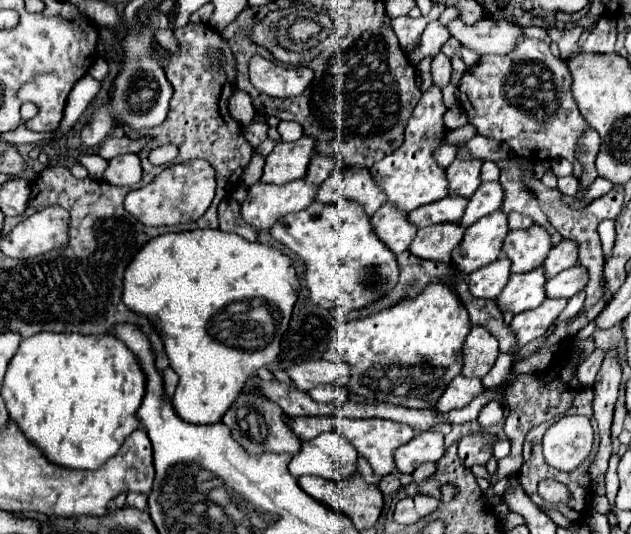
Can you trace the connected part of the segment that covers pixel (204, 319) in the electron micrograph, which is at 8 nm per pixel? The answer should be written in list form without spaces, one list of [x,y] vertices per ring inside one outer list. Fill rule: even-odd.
[[[186,230],[176,234],[162,234],[144,244],[132,264],[124,272],[124,304],[140,314],[146,314],[158,328],[170,366],[180,376],[172,404],[182,420],[192,424],[220,422],[226,408],[236,400],[244,380],[256,376],[258,368],[270,366],[280,354],[282,334],[288,330],[292,308],[298,300],[300,280],[290,256],[282,254],[274,246],[260,242],[248,242],[234,232],[222,230]],[[262,298],[282,312],[282,320],[276,326],[256,328],[256,324],[234,322],[228,316],[228,306],[236,302],[248,302]]]

